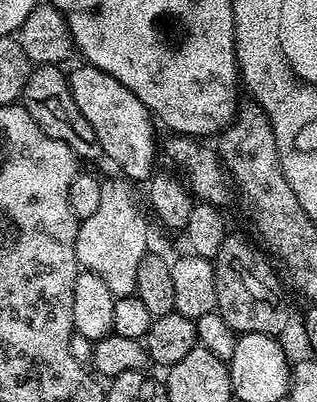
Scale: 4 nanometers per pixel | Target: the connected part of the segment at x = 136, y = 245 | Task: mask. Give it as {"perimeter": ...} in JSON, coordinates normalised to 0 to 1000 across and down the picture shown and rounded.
{"perimeter":[[[328,443],[319,465],[319,510],[268,540],[249,557],[237,627],[259,672],[293,679],[331,699],[344,729],[366,739],[426,731],[432,709],[432,659],[445,639],[470,629],[464,614],[464,545],[438,517],[438,495],[426,488],[416,448]]]}

